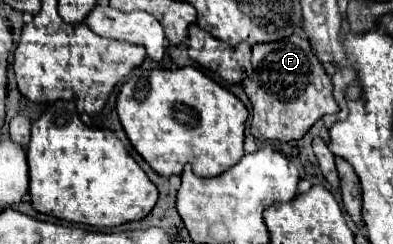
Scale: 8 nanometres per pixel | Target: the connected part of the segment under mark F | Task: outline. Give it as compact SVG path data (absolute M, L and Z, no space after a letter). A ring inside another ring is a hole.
M291 35L273 43L253 45L253 73L243 79L243 89L251 101L251 135L259 141L301 139L309 127L325 113L337 113L333 85L313 53L309 41Z

